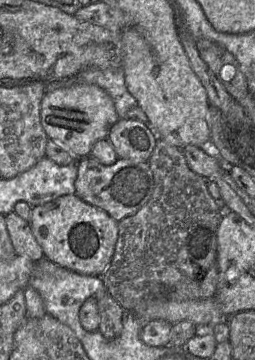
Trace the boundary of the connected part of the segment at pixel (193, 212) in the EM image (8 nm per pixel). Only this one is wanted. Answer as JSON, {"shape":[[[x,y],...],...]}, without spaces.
{"shape":[[[158,139],[156,147],[147,162],[150,165],[154,180],[152,196],[147,204],[144,205],[136,214],[128,216],[118,222],[118,239],[114,255],[108,268],[100,276],[97,276],[103,281],[106,291],[110,294],[110,296],[124,309],[126,313],[132,314],[137,320],[138,314],[141,313],[141,303],[145,303],[156,296],[164,296],[167,299],[176,301],[201,300],[214,297],[219,281],[219,268],[217,263],[217,229],[225,212],[219,209],[210,195],[207,189],[208,180],[194,173],[190,169],[182,149],[166,142],[163,139]]]}

